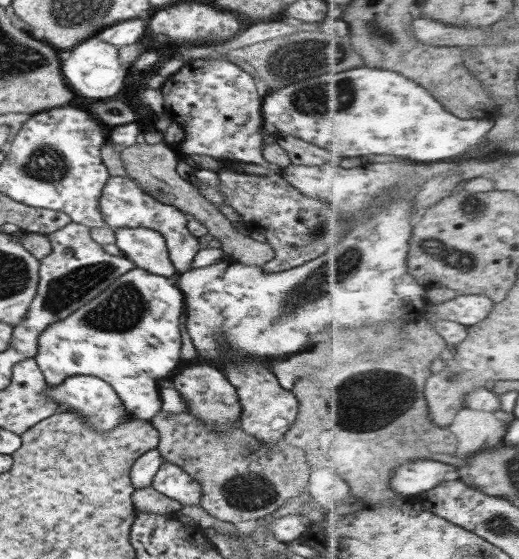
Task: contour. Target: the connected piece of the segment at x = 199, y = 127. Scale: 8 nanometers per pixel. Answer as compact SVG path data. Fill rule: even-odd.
M220 59L191 60L177 73L166 77L162 83L164 113L180 126L184 132L180 142L180 155L205 155L220 161L237 161L262 166L280 174L274 163L264 161L261 156L262 122L261 100L256 94L255 80L228 61ZM172 103L172 109L168 109Z

